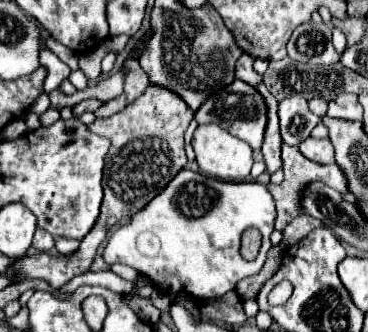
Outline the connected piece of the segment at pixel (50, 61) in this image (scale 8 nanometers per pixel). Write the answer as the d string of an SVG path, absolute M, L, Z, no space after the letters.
M47 47L41 49L41 65L47 67L47 79L45 79L45 93L55 91L63 79L69 77L71 69L55 55L51 53Z

